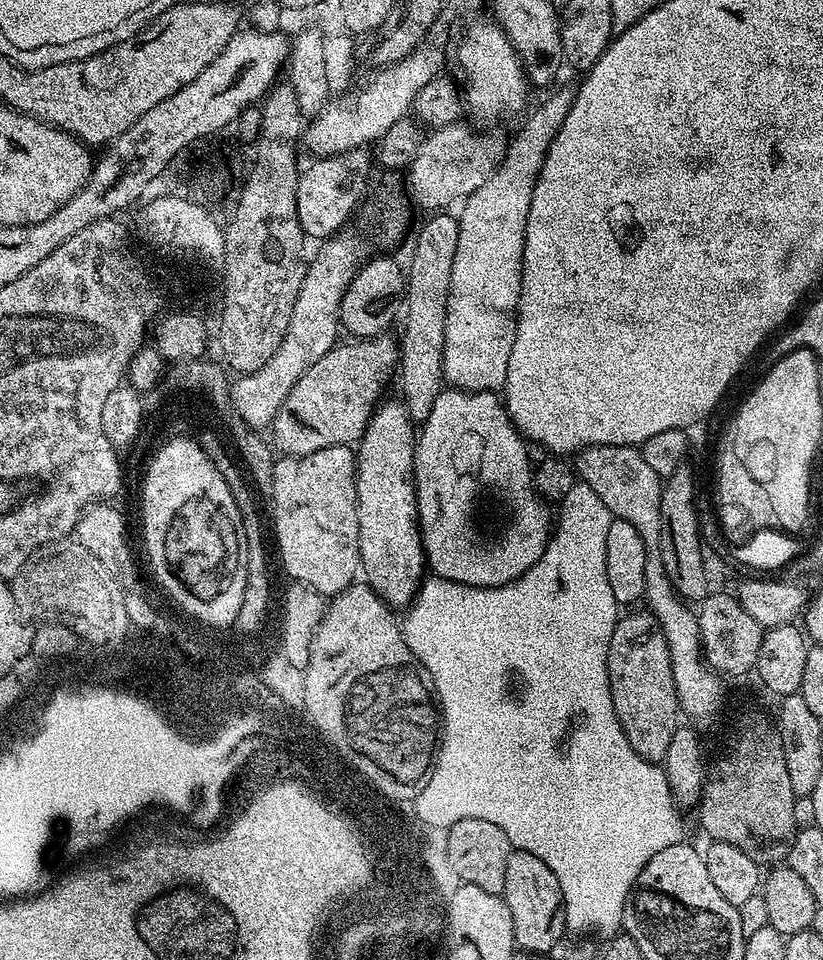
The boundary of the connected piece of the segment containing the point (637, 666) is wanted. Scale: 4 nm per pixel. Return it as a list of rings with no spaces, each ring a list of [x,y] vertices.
[[[641,610],[617,619],[610,638],[608,677],[610,698],[614,698],[614,714],[622,724],[626,742],[634,746],[634,754],[662,762],[666,759],[666,750],[670,750],[670,738],[674,738],[674,730],[678,727],[676,716],[681,715],[681,710],[676,698],[670,650],[660,623],[651,612]]]

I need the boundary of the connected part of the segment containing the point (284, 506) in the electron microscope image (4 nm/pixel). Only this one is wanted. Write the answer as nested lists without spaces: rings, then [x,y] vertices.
[[[339,444],[326,450],[314,450],[314,454],[277,459],[270,499],[272,516],[276,519],[276,544],[280,547],[280,560],[288,571],[287,579],[305,584],[325,598],[336,596],[354,583],[360,568],[355,451],[349,445]]]

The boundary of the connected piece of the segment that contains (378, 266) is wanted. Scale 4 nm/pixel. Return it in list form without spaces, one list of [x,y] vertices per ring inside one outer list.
[[[380,254],[372,261],[361,263],[354,274],[350,286],[346,286],[346,294],[342,294],[340,307],[340,326],[352,338],[371,338],[382,336],[389,331],[392,323],[397,323],[398,313],[402,308],[404,289],[406,287],[406,272],[396,260],[391,260],[388,254]]]

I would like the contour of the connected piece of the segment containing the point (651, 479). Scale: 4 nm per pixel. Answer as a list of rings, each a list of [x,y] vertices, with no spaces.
[[[603,444],[581,448],[574,460],[579,479],[612,511],[617,520],[630,522],[646,546],[660,543],[660,489],[662,477],[650,470],[646,458],[642,458],[639,447],[623,444]]]

